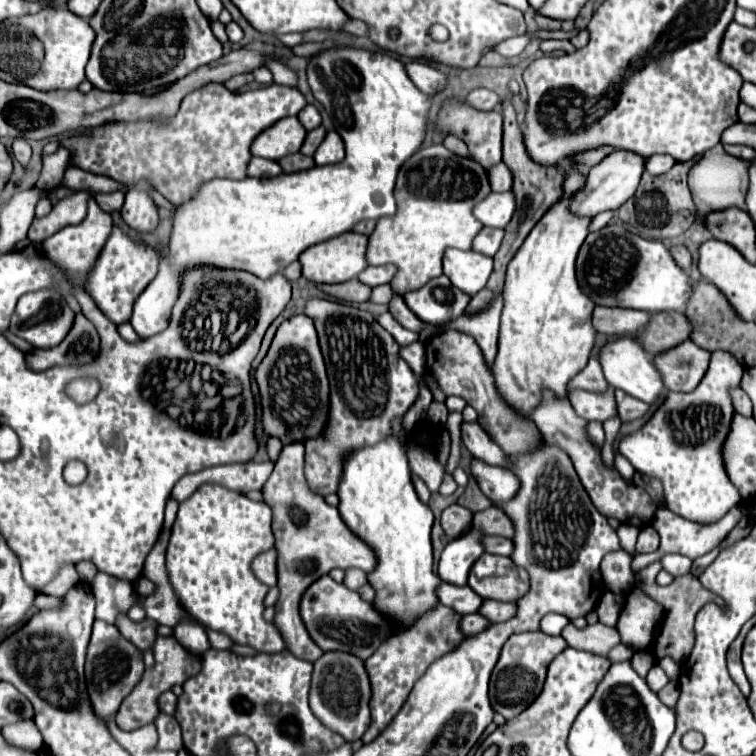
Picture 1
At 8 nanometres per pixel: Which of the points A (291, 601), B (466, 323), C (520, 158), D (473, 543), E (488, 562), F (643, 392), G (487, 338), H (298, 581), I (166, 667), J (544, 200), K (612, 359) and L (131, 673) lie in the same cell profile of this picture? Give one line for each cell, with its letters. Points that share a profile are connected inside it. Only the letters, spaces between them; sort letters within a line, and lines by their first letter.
A H
B G
C J
D
E
F K
I
L

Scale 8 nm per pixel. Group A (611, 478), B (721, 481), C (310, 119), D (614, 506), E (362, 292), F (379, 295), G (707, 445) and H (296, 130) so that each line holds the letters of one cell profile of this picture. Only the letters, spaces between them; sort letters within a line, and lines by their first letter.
A D
B G
C
E
F
H

